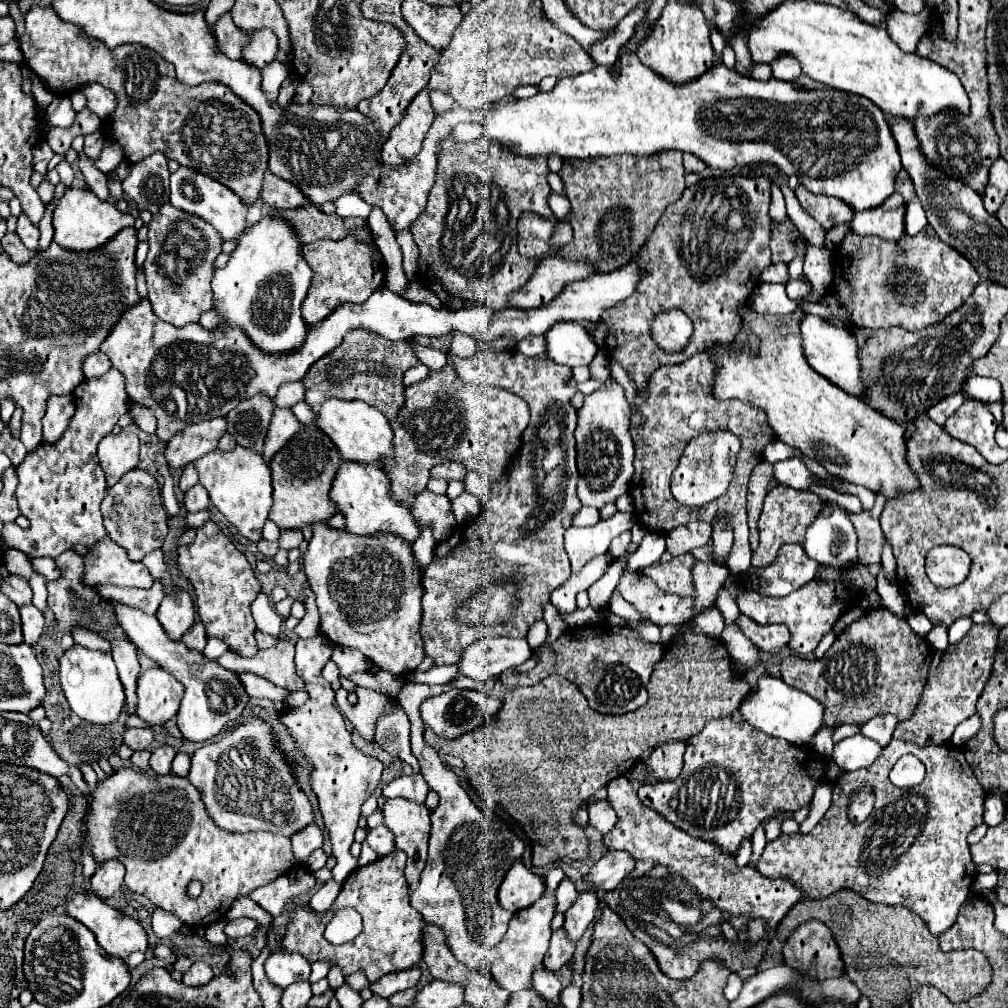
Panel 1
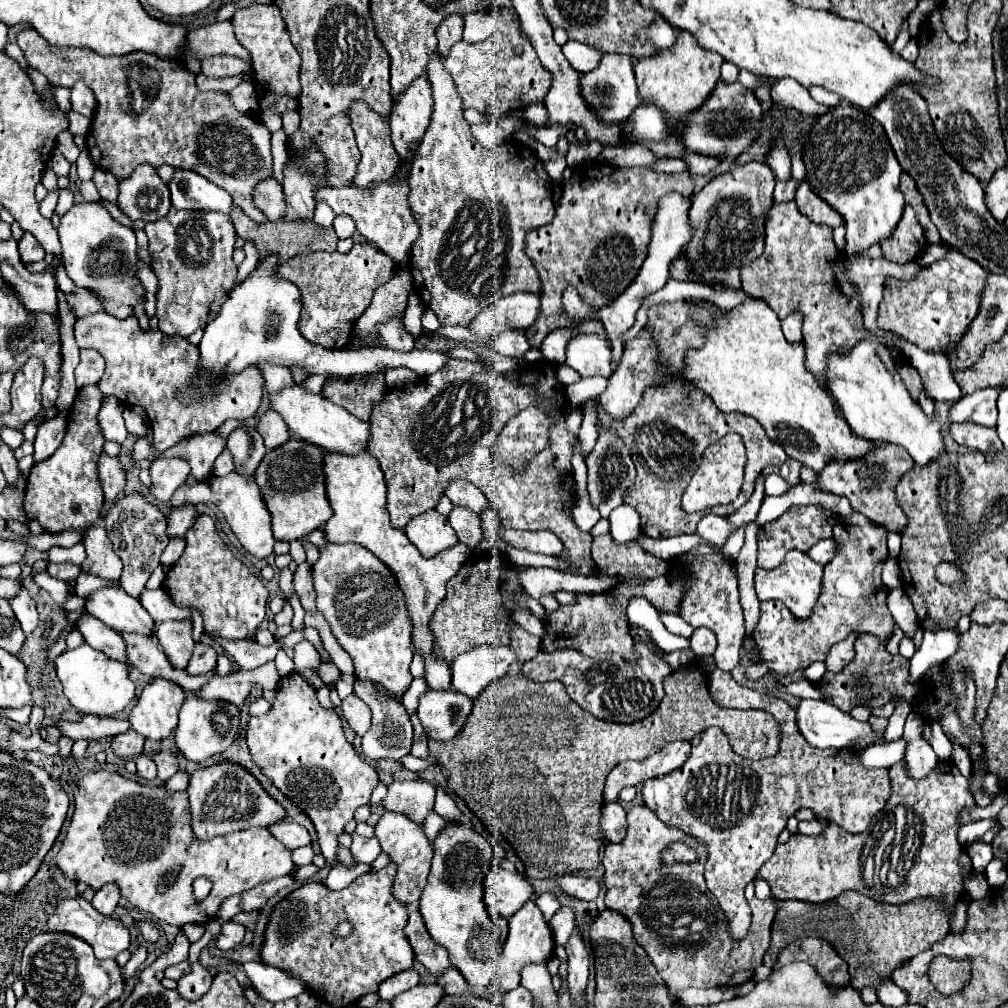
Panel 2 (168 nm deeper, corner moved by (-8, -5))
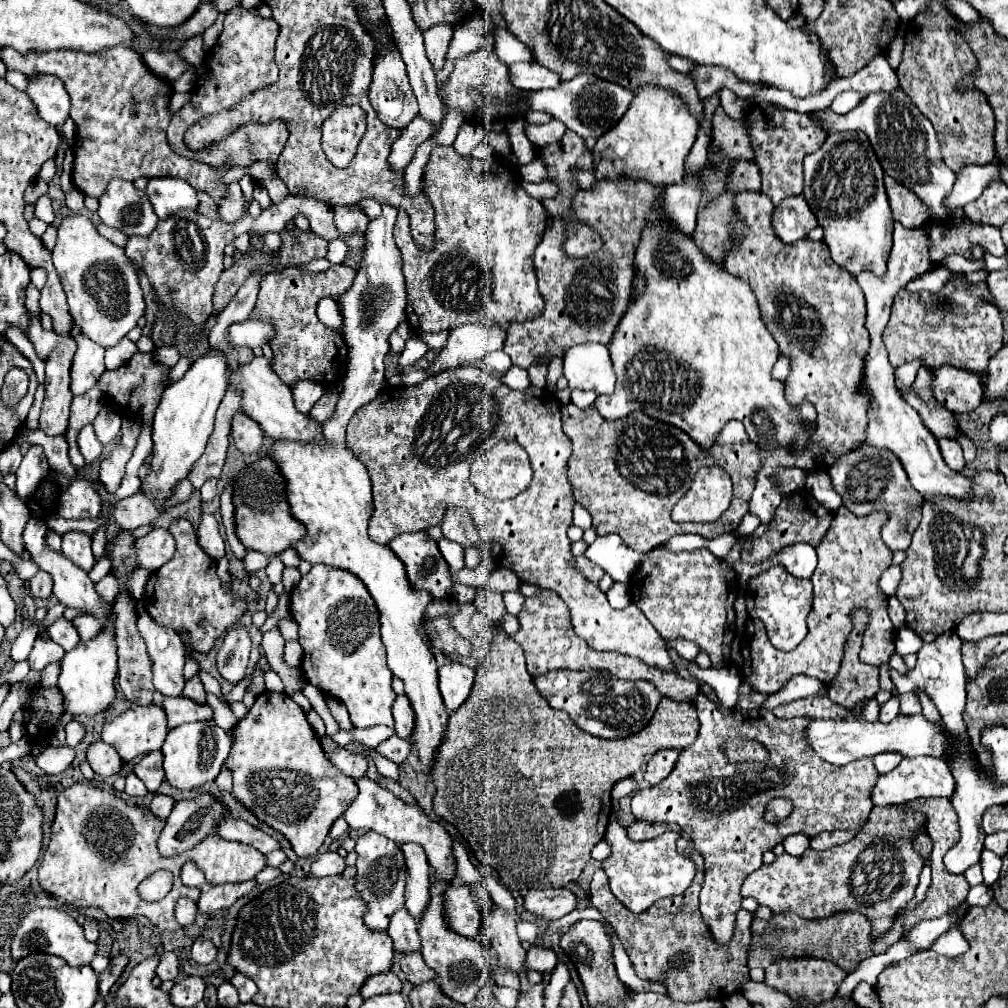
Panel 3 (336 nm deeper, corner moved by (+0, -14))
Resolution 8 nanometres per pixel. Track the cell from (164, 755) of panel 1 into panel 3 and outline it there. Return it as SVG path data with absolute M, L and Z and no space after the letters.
M149 752L147 756L143 756L139 760L139 764L133 766L135 776L147 786L147 790L153 794L157 792L157 788L161 786L161 782L165 780L165 772L163 772L163 756L161 752Z

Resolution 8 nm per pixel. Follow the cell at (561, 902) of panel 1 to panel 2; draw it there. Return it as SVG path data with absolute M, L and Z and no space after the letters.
M561 907L553 919L549 921L549 927L553 929L553 939L557 945L565 945L573 927L575 927L575 909Z

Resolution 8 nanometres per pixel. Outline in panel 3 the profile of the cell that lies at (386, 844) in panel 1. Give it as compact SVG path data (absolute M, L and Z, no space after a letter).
M325 852L319 854L311 864L311 876L325 878L325 876L337 876L345 870L345 862L337 852Z

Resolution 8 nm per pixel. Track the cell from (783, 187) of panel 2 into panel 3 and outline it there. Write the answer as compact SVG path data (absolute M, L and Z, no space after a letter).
M749 104L745 110L745 124L751 138L751 148L755 152L755 162L761 168L763 188L773 204L777 206L783 198L803 192L803 158L821 148L827 138L827 132L809 116L793 110L779 108L775 104Z

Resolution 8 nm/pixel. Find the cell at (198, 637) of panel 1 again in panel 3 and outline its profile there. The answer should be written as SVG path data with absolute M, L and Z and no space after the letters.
M197 676L193 680L187 680L183 696L191 698L197 704L205 704L205 690L203 690L203 684L201 684L201 680Z

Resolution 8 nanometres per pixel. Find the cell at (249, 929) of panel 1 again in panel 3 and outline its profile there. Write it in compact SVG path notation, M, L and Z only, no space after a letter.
M197 938L191 946L191 960L195 960L197 964L211 964L217 956L217 948L213 946L213 942L205 940L205 938Z

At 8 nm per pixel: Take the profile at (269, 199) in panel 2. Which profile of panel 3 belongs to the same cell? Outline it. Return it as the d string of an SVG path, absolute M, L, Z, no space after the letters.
M233 182L227 186L225 198L217 204L217 212L225 222L235 222L235 220L239 220L239 216L243 216L243 212L245 212L243 208L245 208L245 198L241 194L239 182Z

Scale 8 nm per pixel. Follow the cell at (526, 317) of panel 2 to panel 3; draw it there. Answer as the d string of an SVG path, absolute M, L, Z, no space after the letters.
M463 324L449 332L445 348L433 358L427 366L427 374L439 374L463 364L475 364L491 350L501 350L505 340L507 324L503 326L481 326L481 324Z

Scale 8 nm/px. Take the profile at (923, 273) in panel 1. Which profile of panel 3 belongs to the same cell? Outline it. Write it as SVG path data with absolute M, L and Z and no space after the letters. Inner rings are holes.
M953 278L945 288L945 302L935 302L931 294L911 294L907 290L899 290L899 294L895 294L891 320L883 334L889 362L895 368L915 358L921 358L929 368L951 364L955 368L977 372L981 376L981 386L985 388L989 374L987 364L1003 346L1003 324L999 308L983 304L983 300L975 300L967 292L969 286L971 284L967 280ZM949 290L953 292L949 294Z

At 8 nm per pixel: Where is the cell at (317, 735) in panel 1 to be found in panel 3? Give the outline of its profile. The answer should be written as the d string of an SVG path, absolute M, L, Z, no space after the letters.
M261 692L255 704L249 708L245 718L233 726L233 744L225 760L225 766L233 776L233 798L243 804L257 820L265 822L279 834L283 834L293 852L299 858L315 856L325 836L329 834L331 824L343 814L343 808L355 798L355 782L345 776L339 768L327 762L321 742L309 726L305 712L287 696L277 692Z

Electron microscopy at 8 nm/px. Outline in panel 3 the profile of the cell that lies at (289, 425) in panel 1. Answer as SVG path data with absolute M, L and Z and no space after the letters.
M235 412L231 420L231 436L237 450L243 454L255 454L263 442L263 430L243 412Z

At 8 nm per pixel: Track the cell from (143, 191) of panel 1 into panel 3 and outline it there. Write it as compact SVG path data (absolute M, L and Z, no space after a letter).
M111 180L105 194L99 198L99 208L97 208L97 214L101 218L103 224L111 226L111 228L117 228L121 230L125 236L147 236L153 232L155 228L155 222L159 222L159 218L155 216L149 200L147 200L147 194L143 190L137 190L133 186L133 182L127 182L127 180Z

